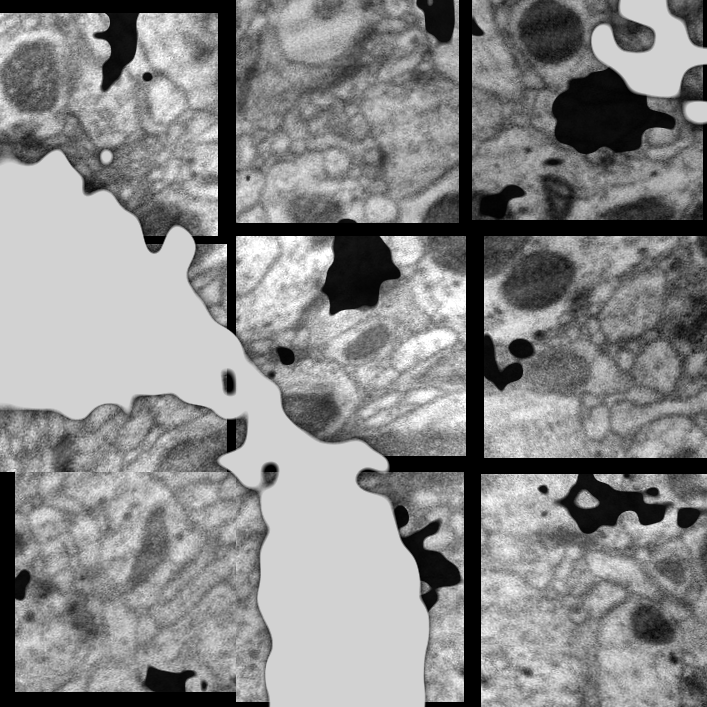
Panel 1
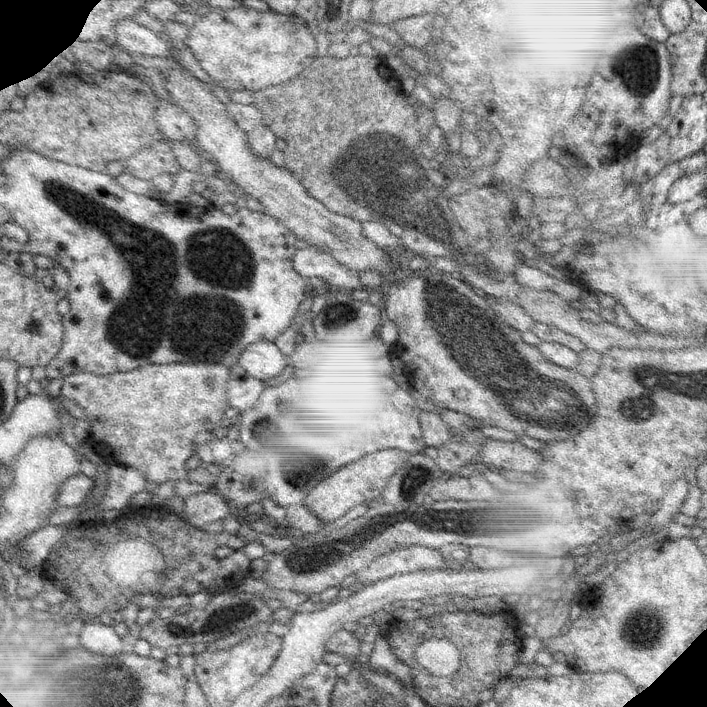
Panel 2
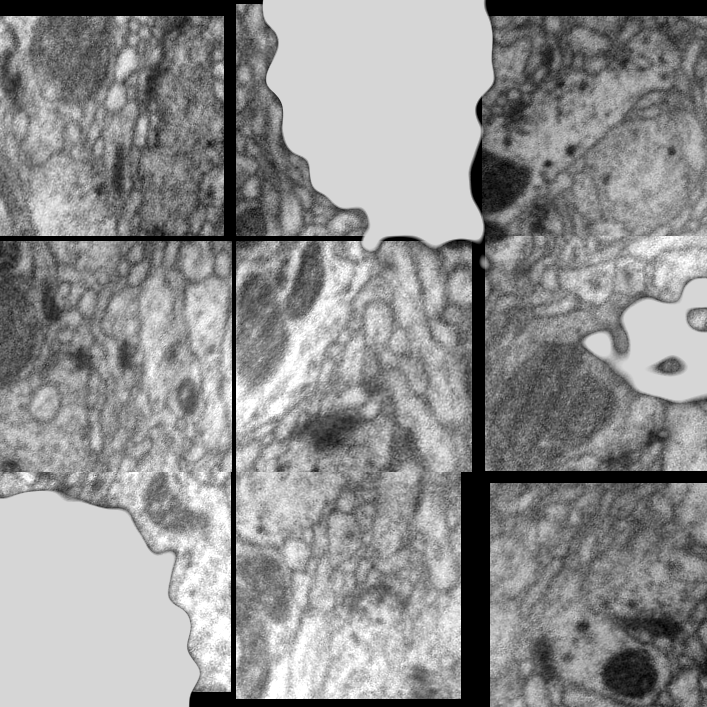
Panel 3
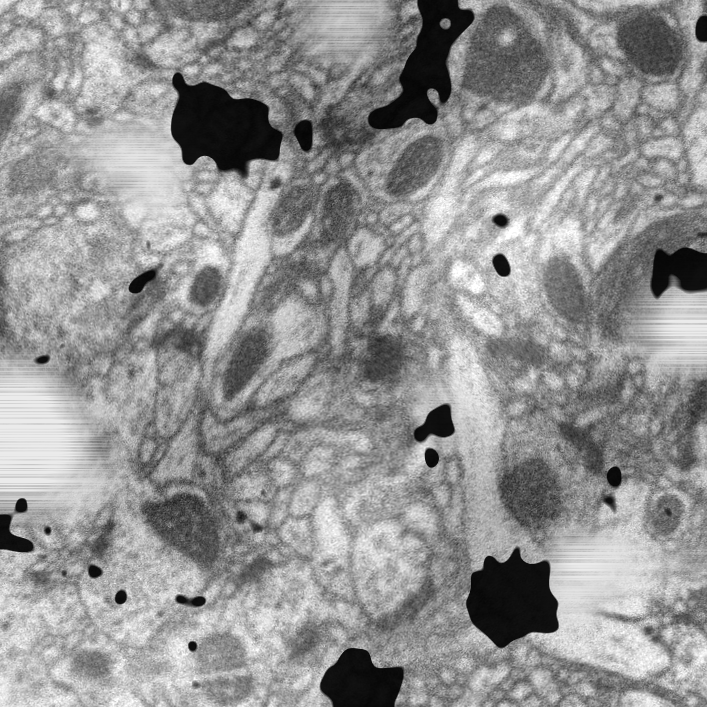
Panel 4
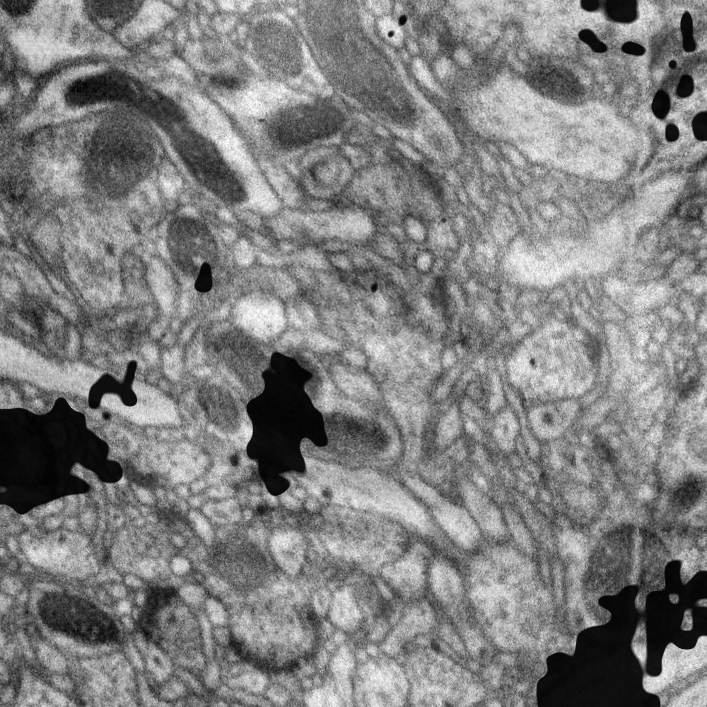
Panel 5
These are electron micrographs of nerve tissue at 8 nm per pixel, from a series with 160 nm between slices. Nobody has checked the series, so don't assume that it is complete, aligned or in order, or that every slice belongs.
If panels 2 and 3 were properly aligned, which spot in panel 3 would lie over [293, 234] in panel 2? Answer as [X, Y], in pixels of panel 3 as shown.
[497, 287]

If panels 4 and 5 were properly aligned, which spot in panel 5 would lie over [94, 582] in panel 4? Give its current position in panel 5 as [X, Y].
[521, 670]

